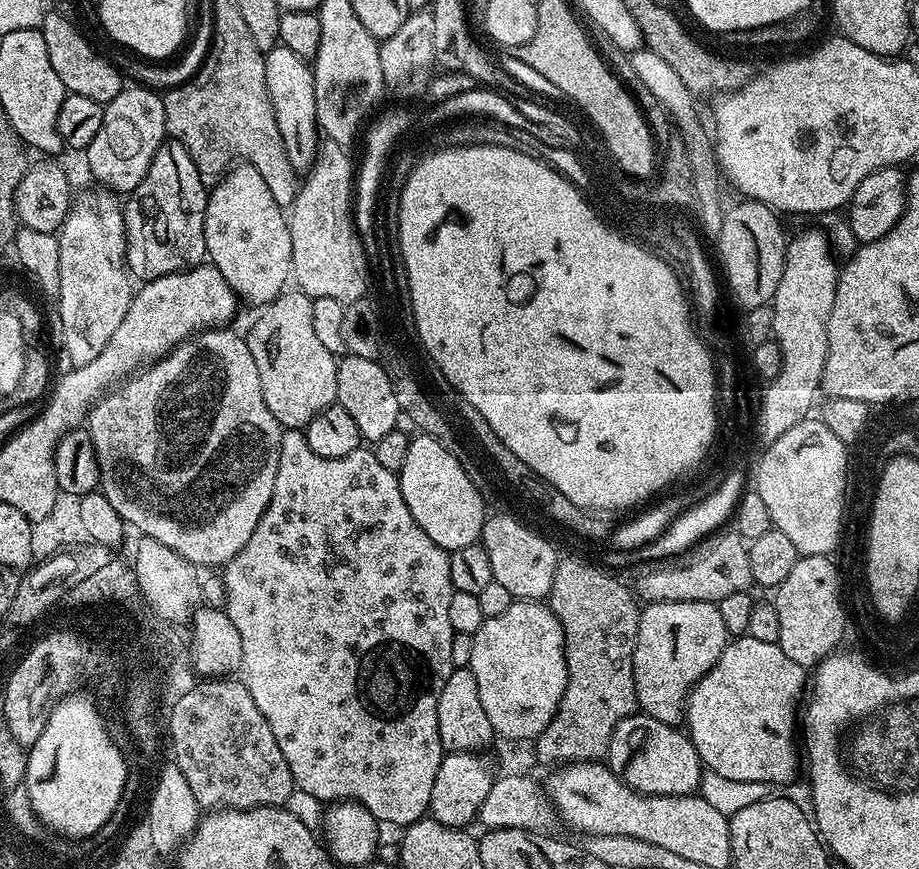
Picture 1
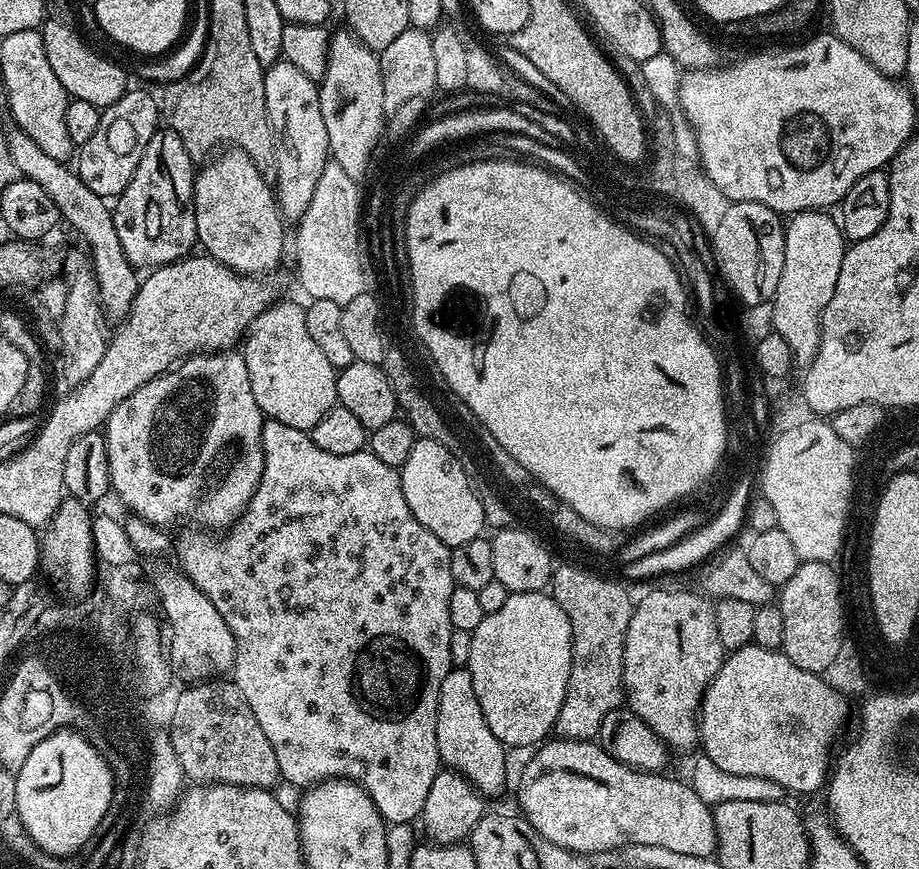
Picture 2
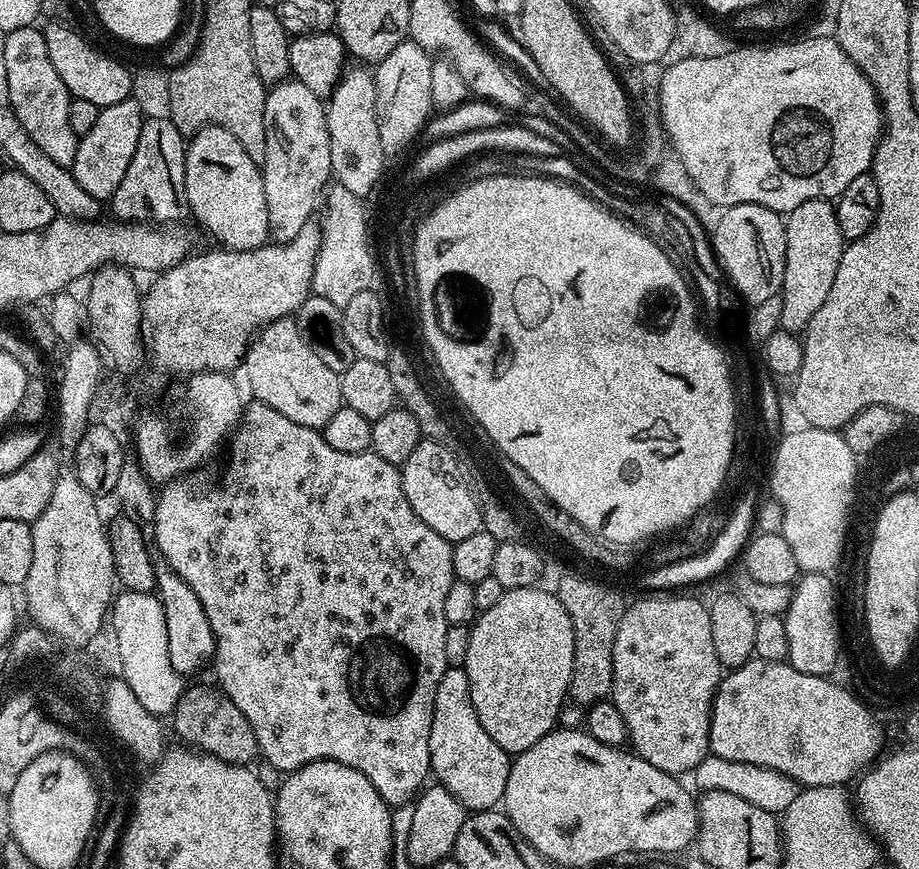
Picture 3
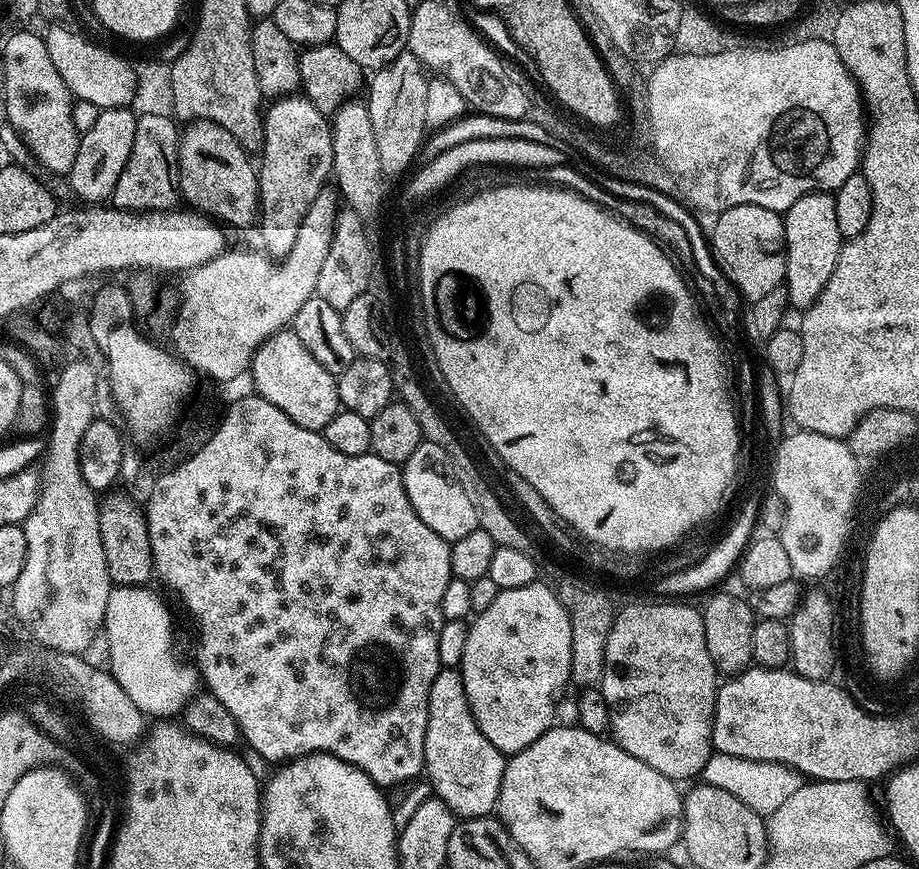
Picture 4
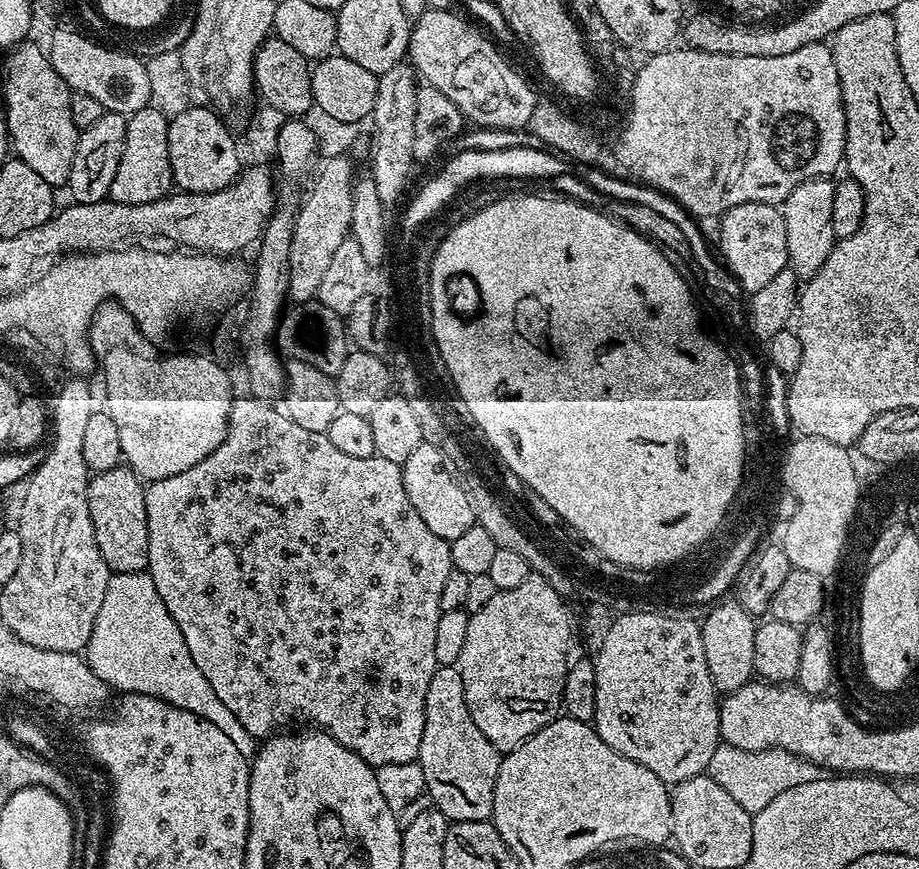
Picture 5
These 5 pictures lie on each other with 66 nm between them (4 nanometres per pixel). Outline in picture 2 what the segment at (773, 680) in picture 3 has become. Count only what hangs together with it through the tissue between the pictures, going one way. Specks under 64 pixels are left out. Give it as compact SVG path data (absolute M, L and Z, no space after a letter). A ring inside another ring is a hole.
M753 643L731 649L700 702L699 747L703 755L708 756L718 770L726 770L726 774L770 778L770 782L778 782L788 794L816 792L819 788L821 791L830 775L832 743L848 720L847 702L824 679L823 675L794 666L782 650Z

